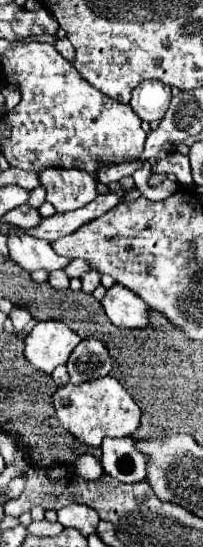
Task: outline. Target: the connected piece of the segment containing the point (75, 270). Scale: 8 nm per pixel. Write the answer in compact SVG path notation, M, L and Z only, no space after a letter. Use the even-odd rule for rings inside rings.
M72 260L68 266L66 266L66 274L70 276L70 278L78 278L78 276L82 276L84 272L88 272L88 270L92 270L92 266L86 262L86 260Z

